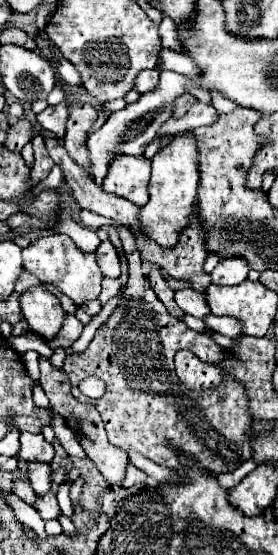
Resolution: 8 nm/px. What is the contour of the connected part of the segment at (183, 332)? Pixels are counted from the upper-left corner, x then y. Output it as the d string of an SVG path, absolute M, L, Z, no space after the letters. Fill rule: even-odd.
M120 225L114 229L118 231L128 259L128 283L118 307L96 331L88 349L80 355L70 353L66 357L64 371L70 375L72 395L98 409L108 431L108 439L124 451L138 451L158 465L176 469L180 465L174 449L182 449L190 453L200 467L212 473L234 471L252 457L248 443L250 415L244 387L240 383L226 381L226 387L206 389L202 397L196 391L188 391L188 387L176 379L176 351L190 349L208 363L220 363L224 359L224 351L208 335L196 333L188 329L184 321L170 317L142 273L142 259L132 233ZM90 375L106 383L106 393L100 399L90 399L78 389L80 381Z

